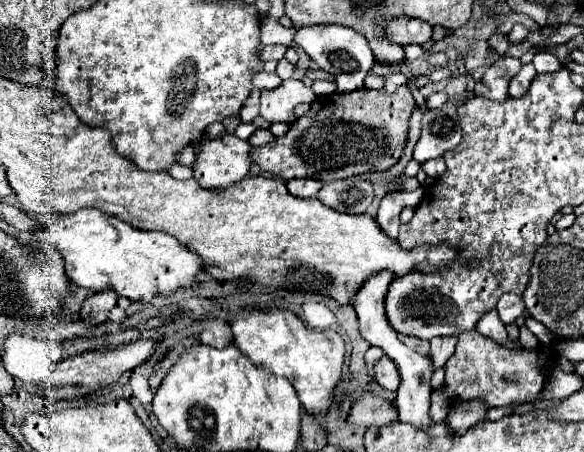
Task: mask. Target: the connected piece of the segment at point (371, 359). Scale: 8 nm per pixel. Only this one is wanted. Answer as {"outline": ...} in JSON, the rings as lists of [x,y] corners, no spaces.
{"outline":[[[376,346],[370,347],[365,354],[365,362],[368,369],[369,380],[374,380],[373,367],[375,362],[383,356],[383,351]]]}

